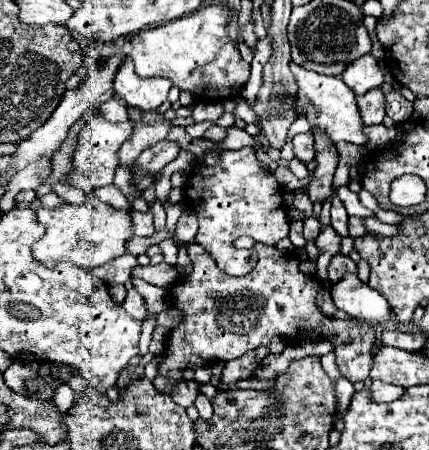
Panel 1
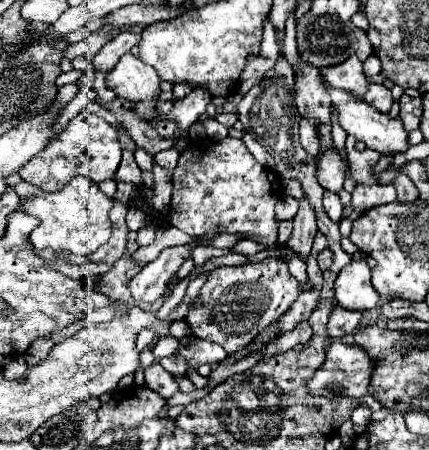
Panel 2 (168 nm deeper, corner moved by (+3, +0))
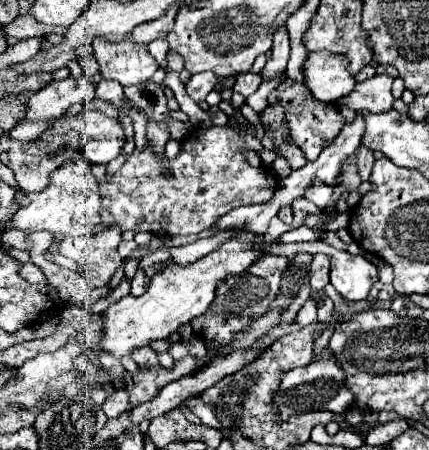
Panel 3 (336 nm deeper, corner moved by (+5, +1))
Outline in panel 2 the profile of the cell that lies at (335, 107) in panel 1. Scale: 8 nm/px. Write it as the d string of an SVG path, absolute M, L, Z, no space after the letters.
M326 86L326 90L332 96L334 106L338 108L338 122L346 130L346 134L354 136L356 140L364 142L368 148L372 148L372 150L376 150L376 152L380 152L384 156L394 156L394 154L406 152L410 148L410 144L408 144L408 132L404 130L400 118L392 118L388 114L382 114L382 112L374 110L370 104L356 100L352 94L348 94L344 90L330 88L330 86Z

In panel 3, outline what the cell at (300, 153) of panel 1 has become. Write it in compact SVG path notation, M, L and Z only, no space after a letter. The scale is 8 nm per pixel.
M288 77L282 81L282 85L276 91L268 95L268 103L280 103L286 109L290 137L304 151L308 161L316 161L320 149L324 149L324 145L328 145L328 141L332 141L332 137L336 137L336 133L340 133L340 129L344 127L344 117L340 115L340 109L334 103L316 101L312 93L308 93L308 89L304 89L300 83Z

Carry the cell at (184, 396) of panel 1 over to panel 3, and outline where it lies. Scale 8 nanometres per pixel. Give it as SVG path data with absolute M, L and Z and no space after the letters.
M138 349L134 353L134 361L138 365L142 365L142 367L154 367L154 365L158 365L158 357L156 357L156 353L152 349Z

